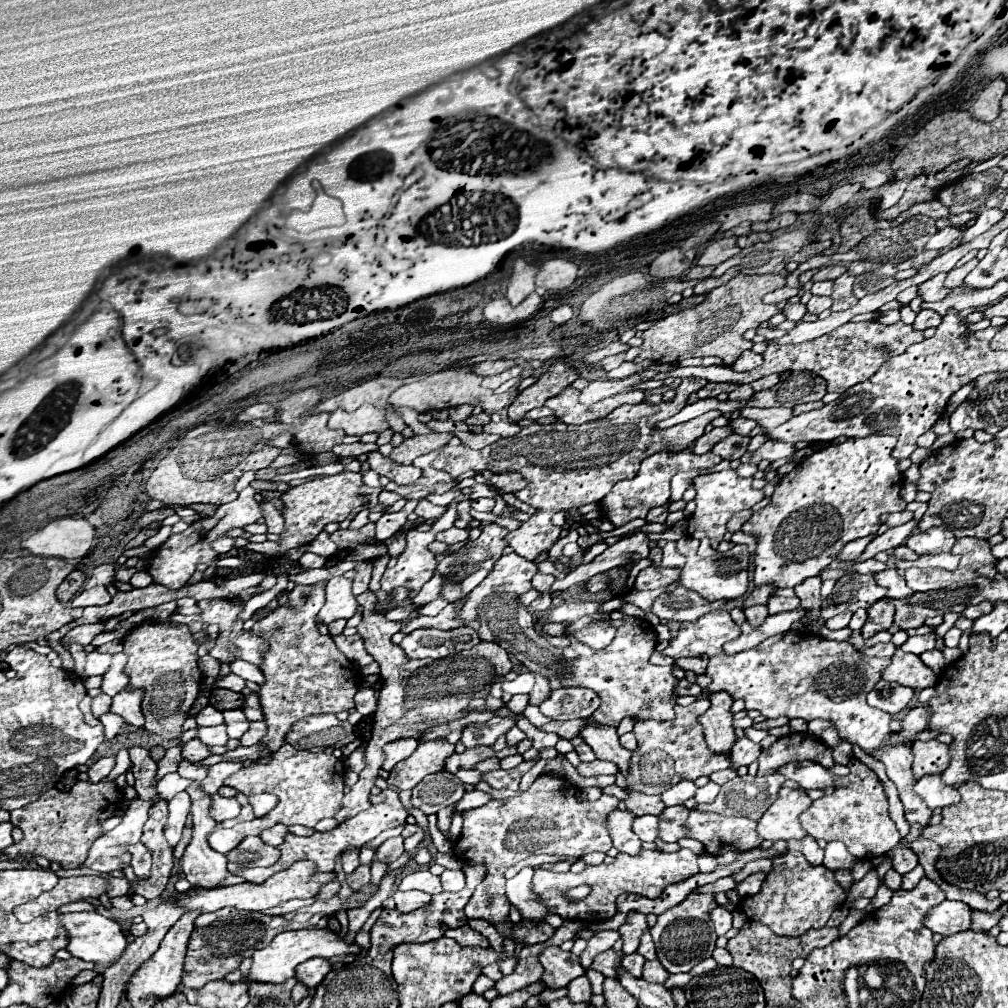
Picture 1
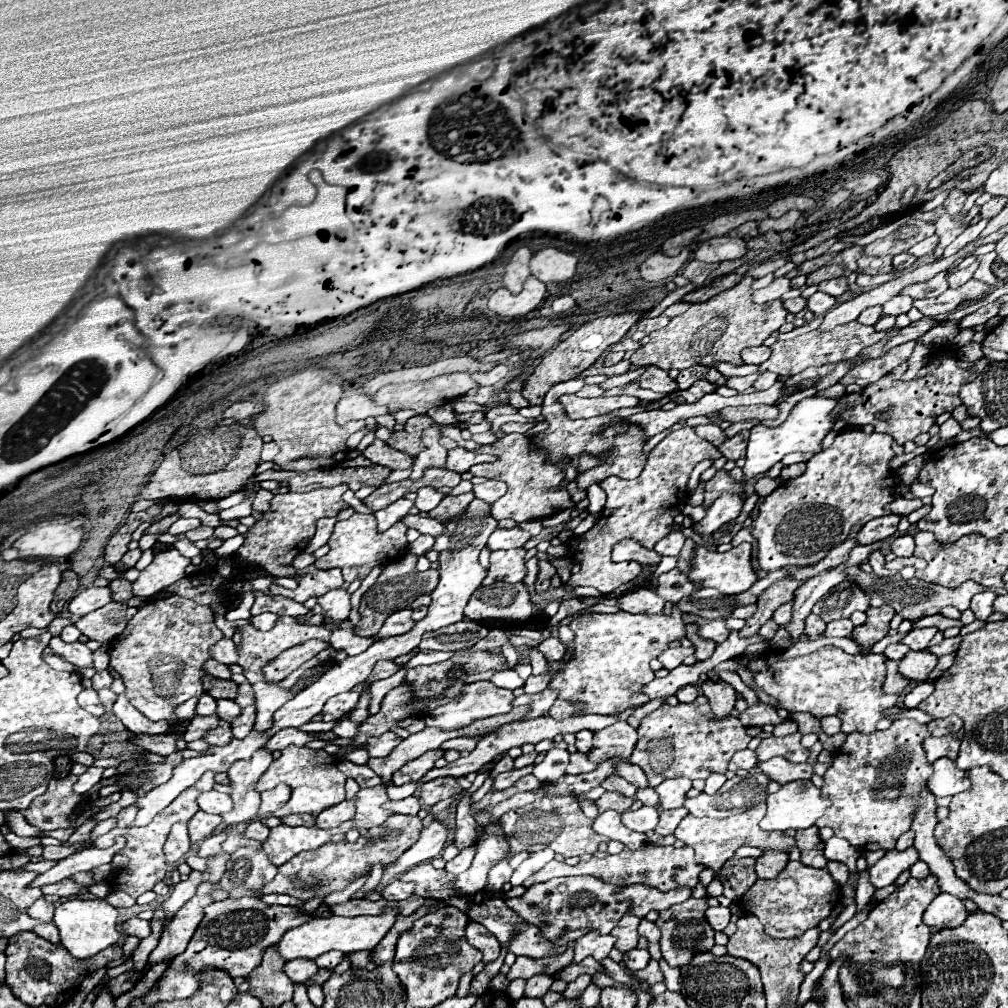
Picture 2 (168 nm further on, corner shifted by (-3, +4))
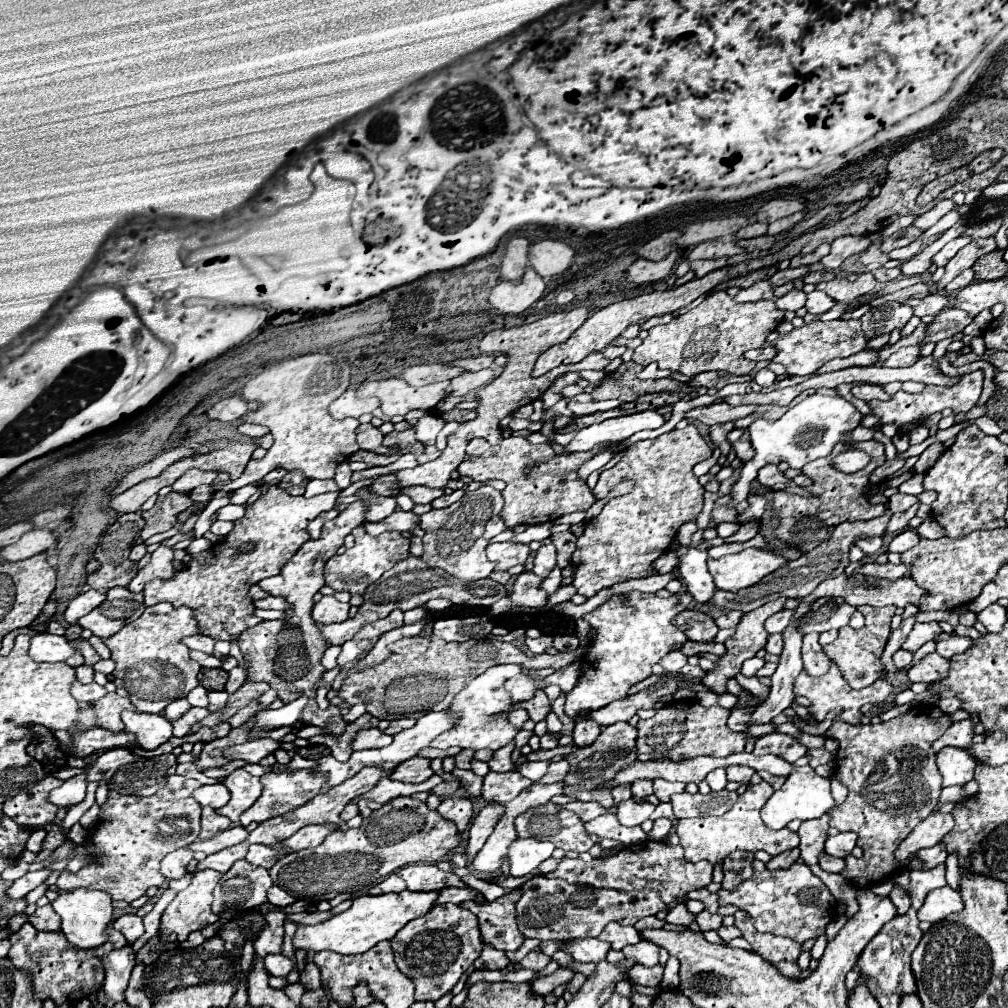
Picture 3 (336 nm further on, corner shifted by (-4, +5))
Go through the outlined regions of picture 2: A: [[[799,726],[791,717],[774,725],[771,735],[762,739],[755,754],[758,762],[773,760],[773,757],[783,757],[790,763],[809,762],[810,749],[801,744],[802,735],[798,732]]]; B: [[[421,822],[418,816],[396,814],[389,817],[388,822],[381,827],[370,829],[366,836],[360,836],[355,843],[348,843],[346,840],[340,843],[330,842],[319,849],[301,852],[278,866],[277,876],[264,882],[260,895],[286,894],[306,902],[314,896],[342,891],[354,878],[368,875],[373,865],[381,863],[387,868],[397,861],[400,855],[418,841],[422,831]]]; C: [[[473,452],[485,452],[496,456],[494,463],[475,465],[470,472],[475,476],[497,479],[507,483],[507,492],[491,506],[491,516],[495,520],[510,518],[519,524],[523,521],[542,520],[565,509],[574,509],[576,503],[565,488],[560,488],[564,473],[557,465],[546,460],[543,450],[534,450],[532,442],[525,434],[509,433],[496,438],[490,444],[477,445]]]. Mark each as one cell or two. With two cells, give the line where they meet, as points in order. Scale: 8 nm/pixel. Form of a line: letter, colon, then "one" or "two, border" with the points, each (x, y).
A: two, border (797, 732), (783, 736), (771, 734)
B: one
C: one

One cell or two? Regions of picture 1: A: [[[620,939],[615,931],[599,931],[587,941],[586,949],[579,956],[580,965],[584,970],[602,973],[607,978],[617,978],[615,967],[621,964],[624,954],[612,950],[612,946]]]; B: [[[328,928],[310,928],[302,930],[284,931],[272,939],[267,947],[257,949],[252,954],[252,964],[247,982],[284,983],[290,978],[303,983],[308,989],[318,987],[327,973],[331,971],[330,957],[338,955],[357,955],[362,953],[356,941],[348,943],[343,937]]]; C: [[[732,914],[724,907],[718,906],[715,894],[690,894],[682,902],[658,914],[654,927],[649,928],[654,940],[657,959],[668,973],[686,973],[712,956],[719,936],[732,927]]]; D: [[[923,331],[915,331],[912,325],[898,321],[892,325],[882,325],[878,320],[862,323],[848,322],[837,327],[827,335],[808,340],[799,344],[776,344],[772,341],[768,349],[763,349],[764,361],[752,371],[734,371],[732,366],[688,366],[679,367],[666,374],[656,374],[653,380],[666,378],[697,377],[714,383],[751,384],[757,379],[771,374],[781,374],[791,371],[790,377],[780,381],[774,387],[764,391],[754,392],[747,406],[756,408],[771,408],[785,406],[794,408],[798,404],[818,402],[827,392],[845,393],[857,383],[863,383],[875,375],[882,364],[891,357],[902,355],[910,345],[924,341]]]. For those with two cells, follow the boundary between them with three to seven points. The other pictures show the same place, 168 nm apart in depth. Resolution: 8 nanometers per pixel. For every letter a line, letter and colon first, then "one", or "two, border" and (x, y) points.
A: two, border (611, 949), (608, 948), (601, 952), (589, 964), (589, 969)
B: two, border (328, 959), (315, 957), (304, 960), (294, 969), (295, 977)
C: two, border (718, 906), (709, 913), (714, 932), (718, 936)
D: two, border (792, 372), (798, 369), (814, 372), (826, 382), (827, 391)

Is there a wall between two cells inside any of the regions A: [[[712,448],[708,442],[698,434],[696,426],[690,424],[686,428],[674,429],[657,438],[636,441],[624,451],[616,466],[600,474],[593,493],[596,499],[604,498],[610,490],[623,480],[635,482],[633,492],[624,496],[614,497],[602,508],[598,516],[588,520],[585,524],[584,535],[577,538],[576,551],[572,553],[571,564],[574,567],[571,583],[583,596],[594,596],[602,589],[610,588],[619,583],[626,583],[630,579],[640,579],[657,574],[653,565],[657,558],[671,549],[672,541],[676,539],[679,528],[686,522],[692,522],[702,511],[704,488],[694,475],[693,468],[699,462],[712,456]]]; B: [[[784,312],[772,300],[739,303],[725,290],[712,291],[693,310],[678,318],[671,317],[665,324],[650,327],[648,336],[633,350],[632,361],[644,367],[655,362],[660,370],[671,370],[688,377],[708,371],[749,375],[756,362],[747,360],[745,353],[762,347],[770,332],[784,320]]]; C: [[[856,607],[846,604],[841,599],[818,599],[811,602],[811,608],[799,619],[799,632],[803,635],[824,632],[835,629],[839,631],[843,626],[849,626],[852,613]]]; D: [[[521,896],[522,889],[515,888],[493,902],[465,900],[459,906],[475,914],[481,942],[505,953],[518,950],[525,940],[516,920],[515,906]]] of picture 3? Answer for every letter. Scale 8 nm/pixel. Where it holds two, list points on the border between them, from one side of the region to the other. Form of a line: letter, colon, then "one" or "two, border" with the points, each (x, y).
A: one
B: one
C: one
D: one

